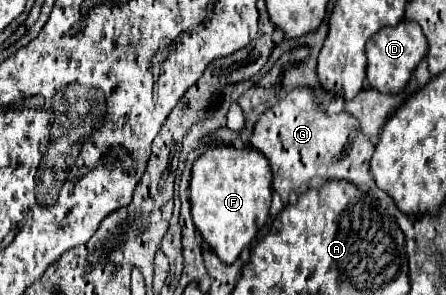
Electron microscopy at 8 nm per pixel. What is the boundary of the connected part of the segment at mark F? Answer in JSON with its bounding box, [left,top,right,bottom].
[192,147,272,263]

